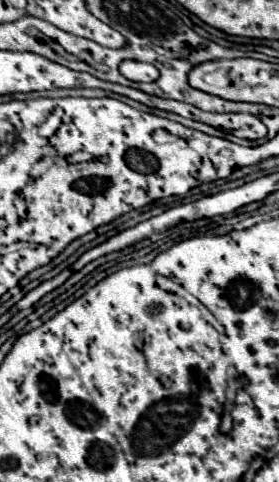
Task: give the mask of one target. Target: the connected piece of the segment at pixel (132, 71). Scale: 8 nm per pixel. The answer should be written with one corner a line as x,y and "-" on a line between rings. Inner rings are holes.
123,60
121,74
133,82
155,82
157,80
157,68
153,64
135,62
135,60

